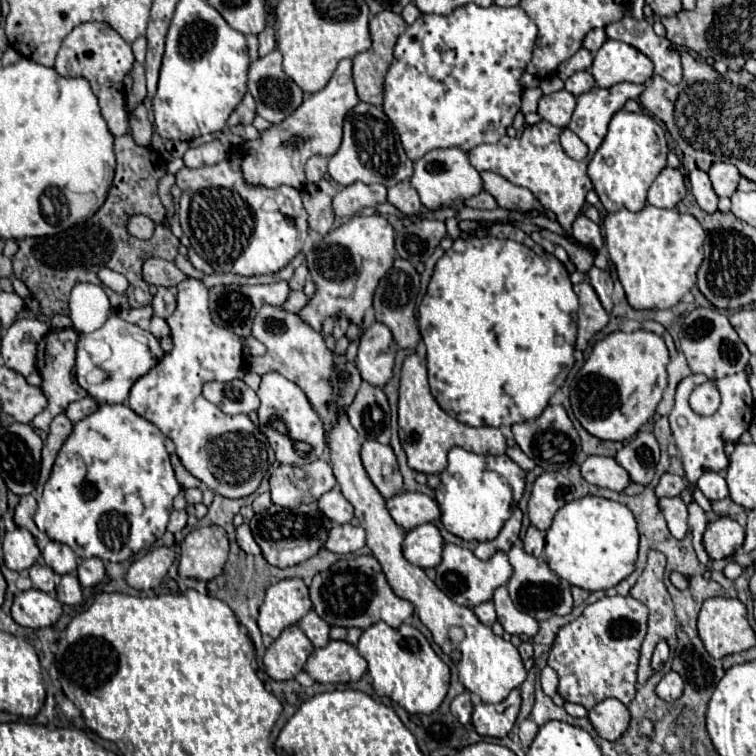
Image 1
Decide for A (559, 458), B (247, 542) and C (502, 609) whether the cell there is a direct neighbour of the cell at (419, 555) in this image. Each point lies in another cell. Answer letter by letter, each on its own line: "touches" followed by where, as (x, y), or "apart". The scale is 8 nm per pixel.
A: apart
B: apart
C: apart

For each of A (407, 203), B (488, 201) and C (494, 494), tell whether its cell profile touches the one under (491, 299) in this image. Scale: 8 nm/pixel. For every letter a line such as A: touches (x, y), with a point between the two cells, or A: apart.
A: apart
B: apart
C: apart

